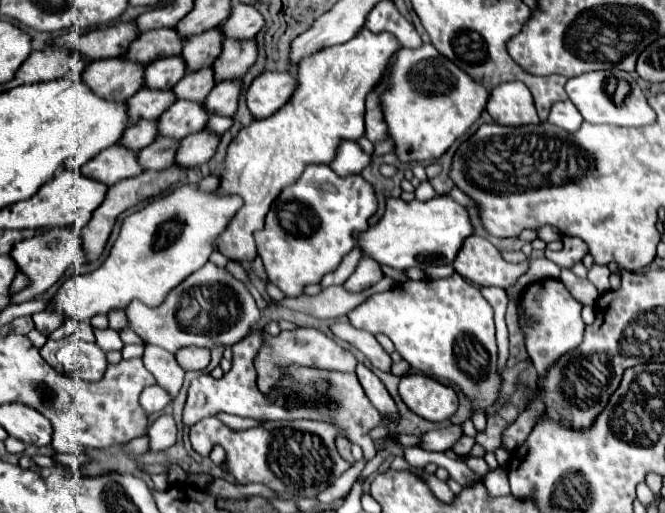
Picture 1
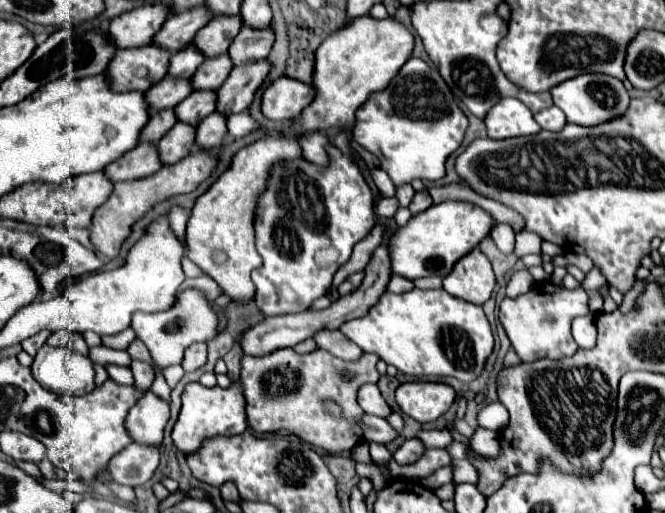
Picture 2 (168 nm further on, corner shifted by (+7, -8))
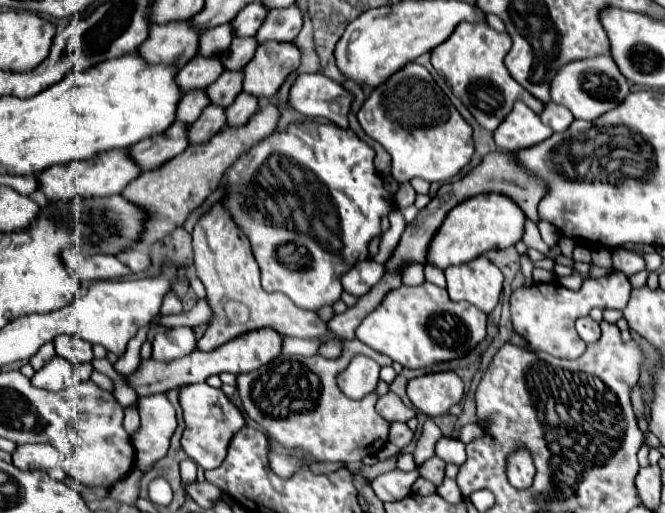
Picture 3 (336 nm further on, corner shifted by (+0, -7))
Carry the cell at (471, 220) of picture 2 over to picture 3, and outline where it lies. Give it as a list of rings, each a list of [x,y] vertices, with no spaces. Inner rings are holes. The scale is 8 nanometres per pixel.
[[[479,194],[467,198],[447,214],[447,220],[443,220],[441,228],[431,238],[427,248],[427,264],[445,270],[449,266],[461,266],[465,262],[471,262],[489,250],[509,248],[517,240],[521,240],[523,222],[525,222],[525,214],[507,196]]]

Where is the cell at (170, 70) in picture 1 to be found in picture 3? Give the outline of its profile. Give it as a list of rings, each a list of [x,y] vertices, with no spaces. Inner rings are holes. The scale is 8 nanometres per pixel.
[[[221,24],[217,28],[211,28],[201,34],[197,56],[221,56],[229,48],[231,40],[233,40],[231,24]]]

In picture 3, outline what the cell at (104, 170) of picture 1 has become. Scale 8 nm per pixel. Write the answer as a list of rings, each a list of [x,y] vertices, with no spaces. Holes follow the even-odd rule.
[[[173,122],[167,132],[153,136],[151,140],[143,140],[143,144],[135,144],[135,148],[129,148],[129,158],[141,170],[155,170],[179,156],[189,146],[185,130],[185,124]]]

